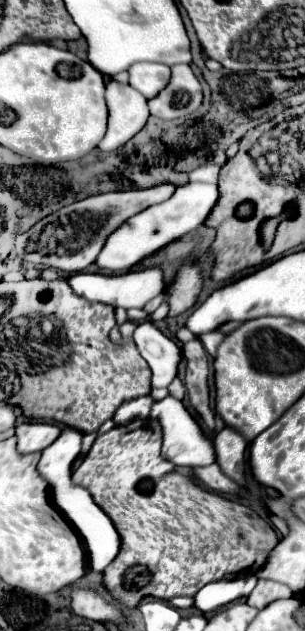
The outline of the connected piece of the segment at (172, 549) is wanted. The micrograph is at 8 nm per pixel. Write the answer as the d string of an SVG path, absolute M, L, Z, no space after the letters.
M154 421L114 427L94 441L82 465L72 475L72 481L92 495L94 503L112 519L116 531L120 531L120 555L104 569L104 587L128 609L138 607L148 595L164 601L176 595L194 597L204 585L220 581L226 575L248 571L252 565L254 571L258 571L278 545L276 531L256 511L206 491L188 477L176 473L174 465L160 457L160 445L162 429Z

